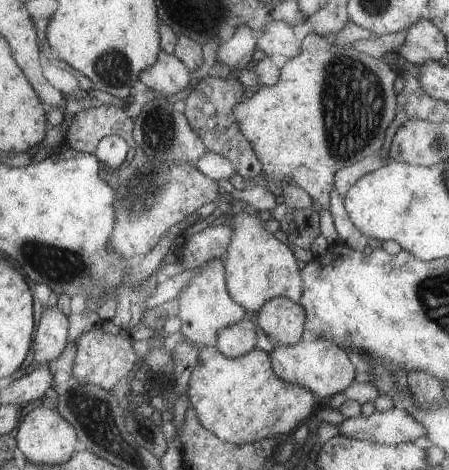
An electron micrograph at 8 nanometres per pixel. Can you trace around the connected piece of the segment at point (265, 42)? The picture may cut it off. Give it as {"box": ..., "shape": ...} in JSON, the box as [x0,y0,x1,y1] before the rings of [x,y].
{"box":[256,21,299,59],"shape":[[[271,21],[265,25],[261,33],[256,33],[256,35],[256,46],[265,52],[267,57],[281,54],[290,59],[299,52],[299,31],[290,27],[286,22]]]}

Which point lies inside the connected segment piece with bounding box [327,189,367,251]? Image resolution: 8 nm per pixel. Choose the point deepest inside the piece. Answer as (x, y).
(348, 234)

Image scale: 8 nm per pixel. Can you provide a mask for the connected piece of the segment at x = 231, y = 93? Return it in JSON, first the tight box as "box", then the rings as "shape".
{"box":[184,73,262,183],"shape":[[[211,73],[203,78],[184,100],[184,115],[206,150],[229,160],[236,174],[251,183],[253,177],[262,172],[262,168],[252,144],[240,132],[233,112],[237,103],[249,98],[249,92],[239,81],[220,79]]]}

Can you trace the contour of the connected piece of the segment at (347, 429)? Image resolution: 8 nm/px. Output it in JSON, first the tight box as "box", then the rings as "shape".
{"box":[336,406,426,447],"shape":[[[399,406],[384,412],[373,411],[368,417],[359,414],[343,419],[336,430],[337,434],[353,440],[391,447],[399,443],[413,443],[419,436],[426,435],[425,427]]]}

